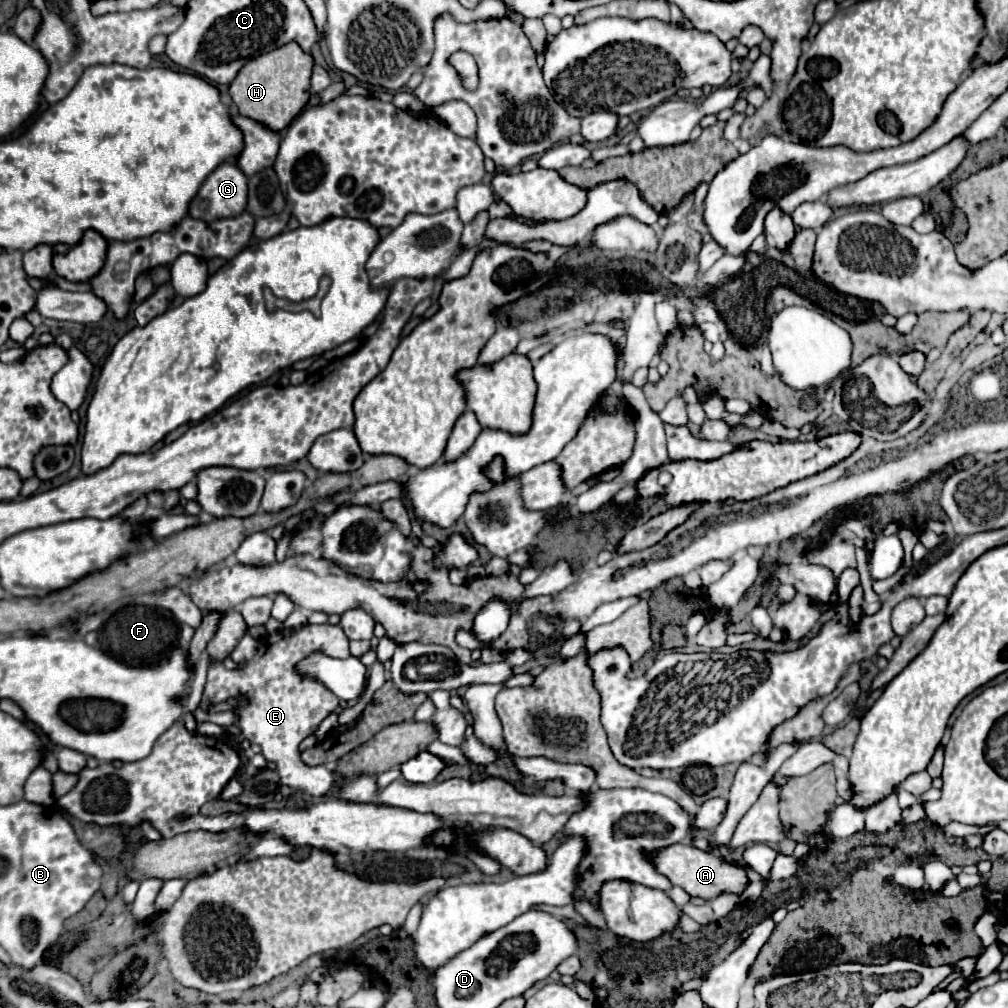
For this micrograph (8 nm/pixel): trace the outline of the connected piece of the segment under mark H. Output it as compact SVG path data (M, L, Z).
M288 42L288 46L280 46L276 50L270 50L268 54L260 54L260 58L250 60L234 78L228 92L242 116L258 120L268 128L280 132L308 104L312 66L314 66L312 54L300 50L296 42Z

